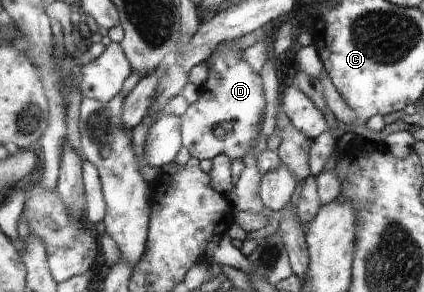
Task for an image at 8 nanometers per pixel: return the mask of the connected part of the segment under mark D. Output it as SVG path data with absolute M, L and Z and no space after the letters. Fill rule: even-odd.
M227 41L221 43L205 61L209 77L202 85L200 97L197 102L188 106L186 113L180 118L183 123L183 145L191 154L193 159L213 160L220 155L227 155L231 160L244 158L246 150L252 146L255 139L255 131L259 122L259 117L265 113L265 99L263 99L263 87L261 87L261 77L248 63L244 55L244 47L239 41Z

